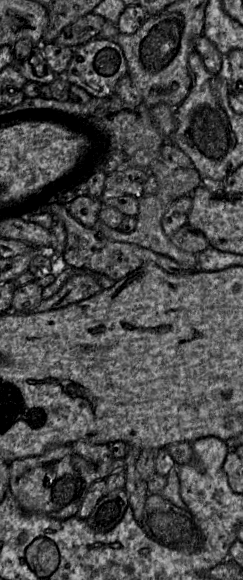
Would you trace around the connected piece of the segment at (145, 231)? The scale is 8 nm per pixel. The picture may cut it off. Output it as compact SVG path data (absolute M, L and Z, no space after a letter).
M161 158L151 163L148 172L149 174L155 175L158 188L154 194L144 195L138 199L138 214L136 216L137 223L135 229L131 233L126 234L118 229L108 227L99 219L96 222L94 229L111 241L135 244L157 254L167 256L183 267L195 269L197 268L196 254L183 251L176 247L164 233L161 221L165 212L177 199L184 196L191 196L193 191L202 184L202 178L194 167L171 168L167 166Z

